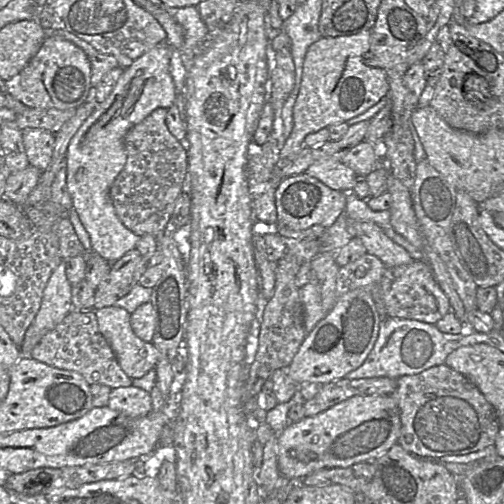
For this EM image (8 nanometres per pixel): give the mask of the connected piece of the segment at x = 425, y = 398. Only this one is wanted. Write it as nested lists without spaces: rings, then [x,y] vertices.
[[[445,364],[431,367],[418,374],[399,377],[397,388],[391,395],[397,401],[402,424],[398,444],[413,455],[440,459],[444,456],[469,454],[494,446],[500,429],[496,409],[474,383]]]

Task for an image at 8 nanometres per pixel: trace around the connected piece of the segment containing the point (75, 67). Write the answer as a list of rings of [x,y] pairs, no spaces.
[[[49,36],[28,64],[11,79],[5,81],[6,92],[26,107],[54,108],[58,110],[77,109],[91,94],[91,64],[85,52],[73,43],[58,36]]]

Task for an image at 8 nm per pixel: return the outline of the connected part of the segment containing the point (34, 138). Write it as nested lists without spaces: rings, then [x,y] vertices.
[[[40,128],[23,130],[23,143],[29,165],[44,172],[49,167],[55,144],[55,133]]]

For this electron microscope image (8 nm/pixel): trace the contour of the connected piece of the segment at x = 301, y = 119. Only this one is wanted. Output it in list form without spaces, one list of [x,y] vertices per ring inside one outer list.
[[[370,30],[355,34],[320,37],[311,44],[304,57],[299,92],[293,106],[292,130],[281,147],[276,163],[282,169],[305,146],[306,135],[322,128],[347,121],[387,96],[389,82],[384,69],[363,63],[363,54],[369,49]]]

